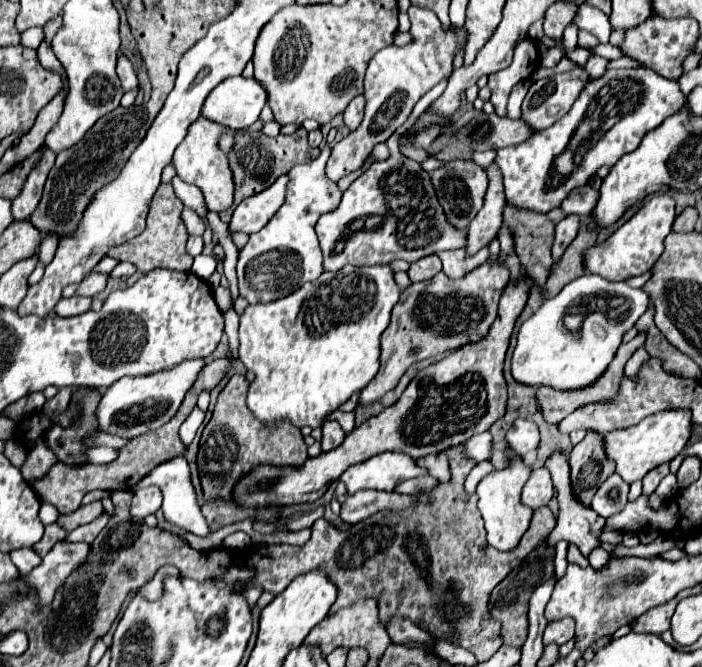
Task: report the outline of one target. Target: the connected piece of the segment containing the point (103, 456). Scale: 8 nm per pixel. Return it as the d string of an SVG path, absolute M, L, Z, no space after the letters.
M88 448L86 458L92 464L106 464L106 462L112 462L116 458L116 450L112 450L112 448Z

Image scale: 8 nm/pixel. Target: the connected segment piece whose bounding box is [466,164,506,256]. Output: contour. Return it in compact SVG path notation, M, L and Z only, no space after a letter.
M490 164L486 168L488 172L488 190L482 210L476 214L476 218L468 226L466 236L466 254L474 256L480 248L484 248L502 226L502 208L504 208L504 186L502 186L502 174L496 168L496 164Z

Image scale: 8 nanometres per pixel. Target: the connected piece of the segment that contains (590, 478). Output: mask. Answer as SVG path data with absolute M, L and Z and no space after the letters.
M586 432L584 440L572 448L568 462L576 496L584 504L590 504L602 480L606 480L614 472L614 460L610 460L604 450L604 436Z

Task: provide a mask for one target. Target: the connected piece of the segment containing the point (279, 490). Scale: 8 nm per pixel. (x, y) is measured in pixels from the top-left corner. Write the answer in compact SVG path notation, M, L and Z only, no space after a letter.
M526 280L508 284L502 300L498 318L494 320L486 338L476 344L466 344L458 352L446 356L438 364L432 364L416 374L396 404L372 416L362 426L346 434L344 442L330 452L322 452L298 468L258 464L248 474L240 476L232 490L232 502L242 508L266 508L266 506L292 506L302 502L318 500L340 474L362 460L382 452L402 452L414 460L428 454L438 454L448 448L462 444L474 434L486 432L498 418L504 416L506 408L506 380L504 380L504 358L508 340L518 314L528 300L530 284Z

